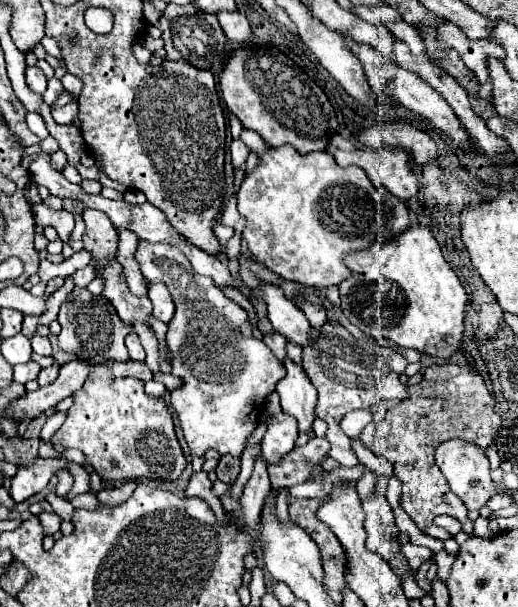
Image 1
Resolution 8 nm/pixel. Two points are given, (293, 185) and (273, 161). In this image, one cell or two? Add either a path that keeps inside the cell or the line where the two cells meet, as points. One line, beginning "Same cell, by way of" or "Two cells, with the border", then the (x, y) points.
Same cell, by way of (284, 172)

